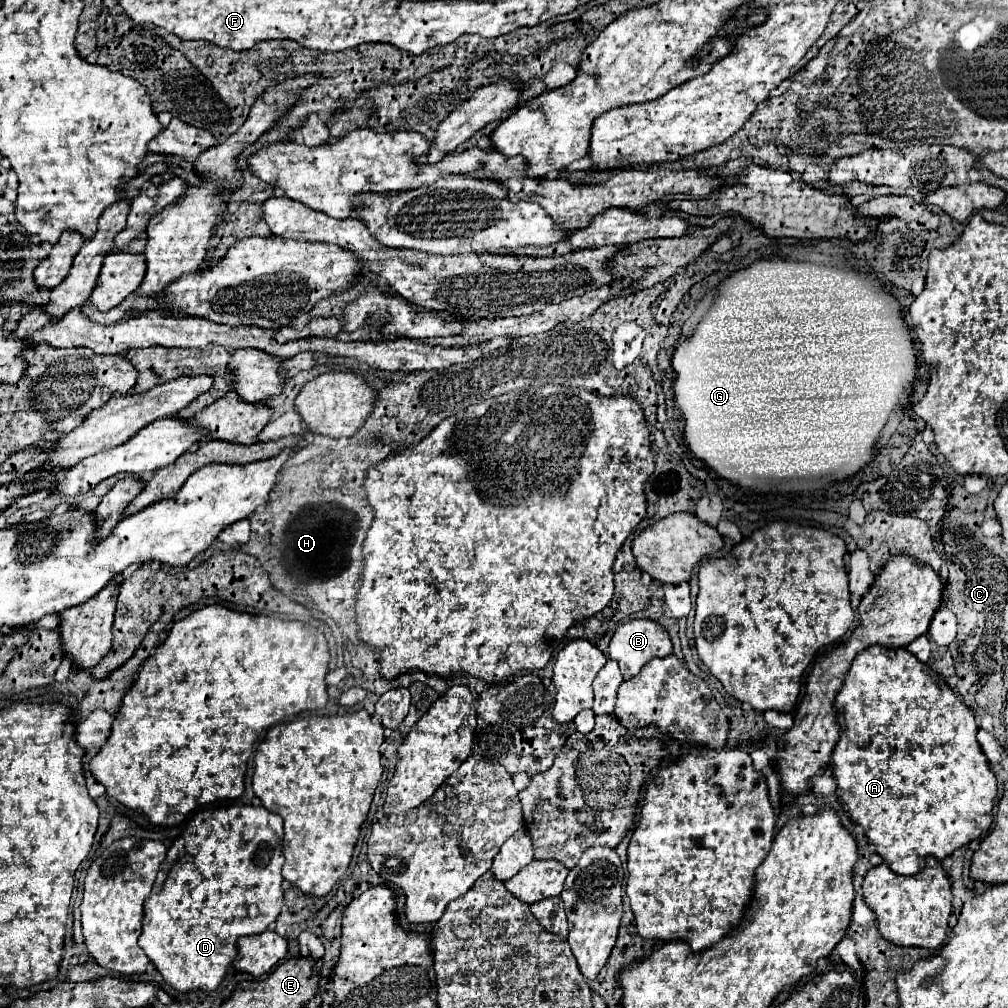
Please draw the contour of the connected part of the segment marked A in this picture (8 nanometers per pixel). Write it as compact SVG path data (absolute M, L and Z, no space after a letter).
M870 646L866 650L862 650L844 680L842 690L838 692L836 700L834 700L836 712L838 712L838 720L842 724L842 732L840 732L840 740L834 748L832 754L832 768L834 768L834 778L838 782L838 788L842 790L842 802L848 806L848 812L852 816L852 820L856 824L860 824L868 836L868 840L872 844L876 844L876 852L884 858L884 862L902 876L914 876L918 872L918 868L922 866L924 856L934 856L938 860L944 860L946 856L950 856L956 848L970 844L972 840L978 840L982 836L988 834L990 826L992 826L992 808L994 808L994 798L998 794L998 782L994 772L990 770L990 762L986 760L976 734L978 734L978 726L974 722L972 710L952 692L952 688L924 662L920 662L914 654L910 654L906 648L884 648L884 646Z

